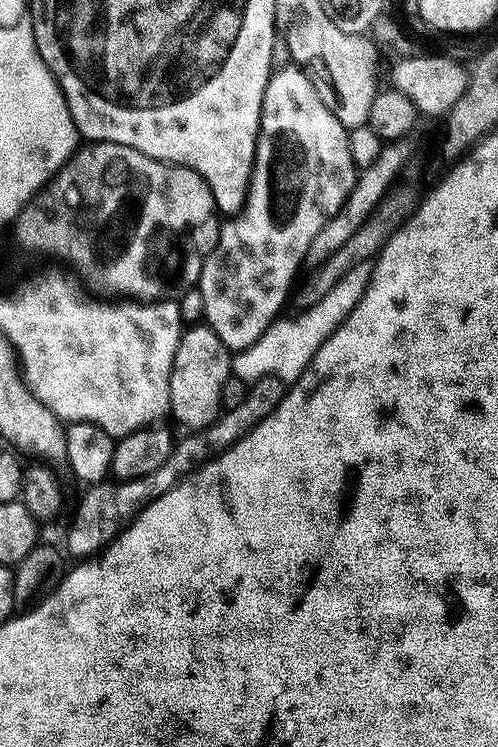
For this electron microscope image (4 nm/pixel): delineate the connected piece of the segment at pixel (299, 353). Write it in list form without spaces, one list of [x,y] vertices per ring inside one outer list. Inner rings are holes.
[[[372,260],[362,262],[354,266],[346,275],[334,285],[334,290],[326,294],[326,298],[319,299],[309,308],[297,311],[297,316],[285,315],[283,318],[277,318],[271,326],[254,342],[254,346],[244,348],[235,353],[232,357],[232,375],[237,376],[239,380],[251,386],[255,380],[261,380],[267,376],[273,376],[283,382],[285,386],[295,384],[297,378],[305,372],[322,342],[342,326],[342,322],[358,306],[366,286],[370,282],[372,273]]]

